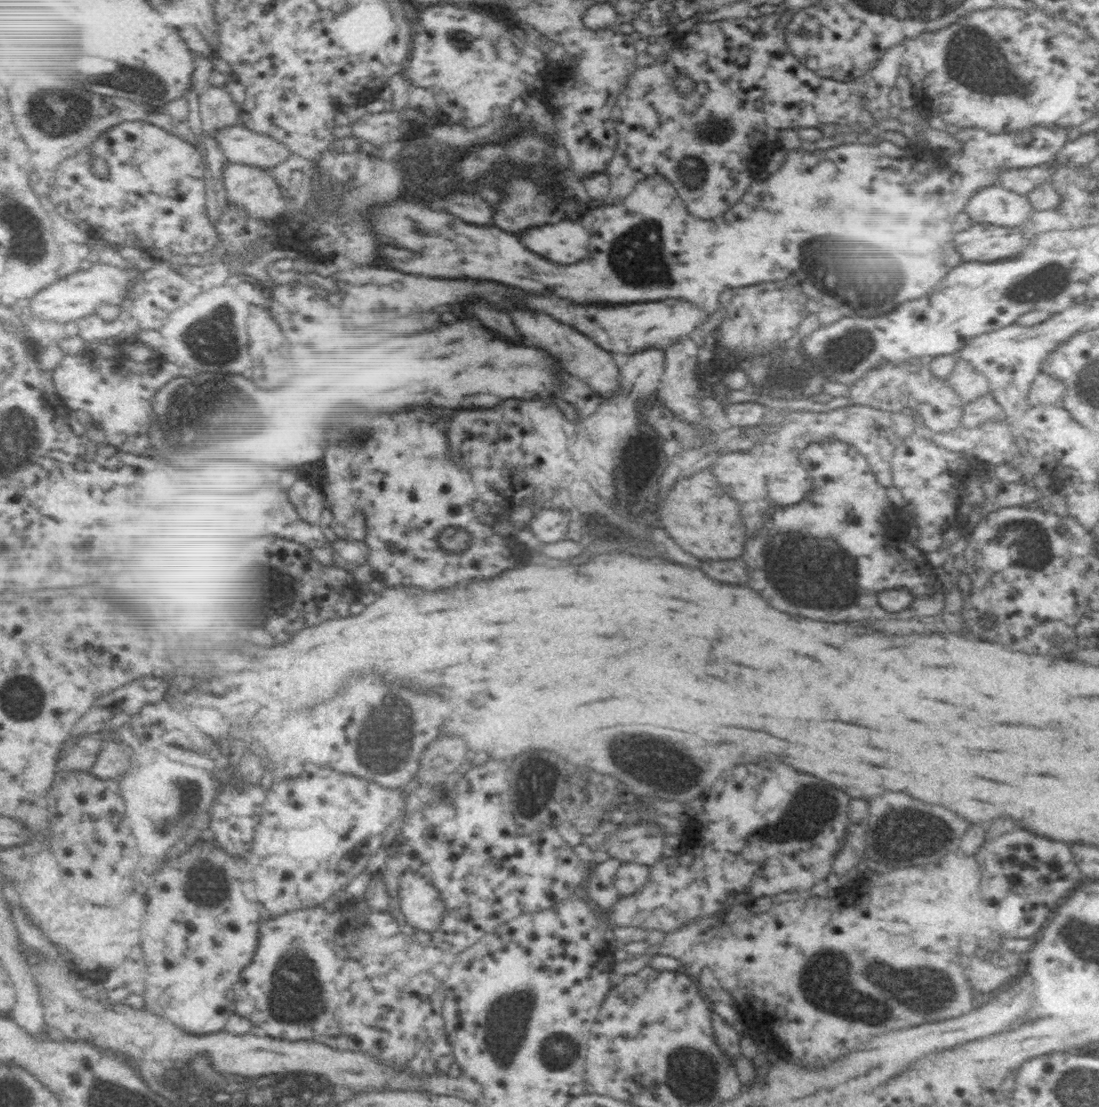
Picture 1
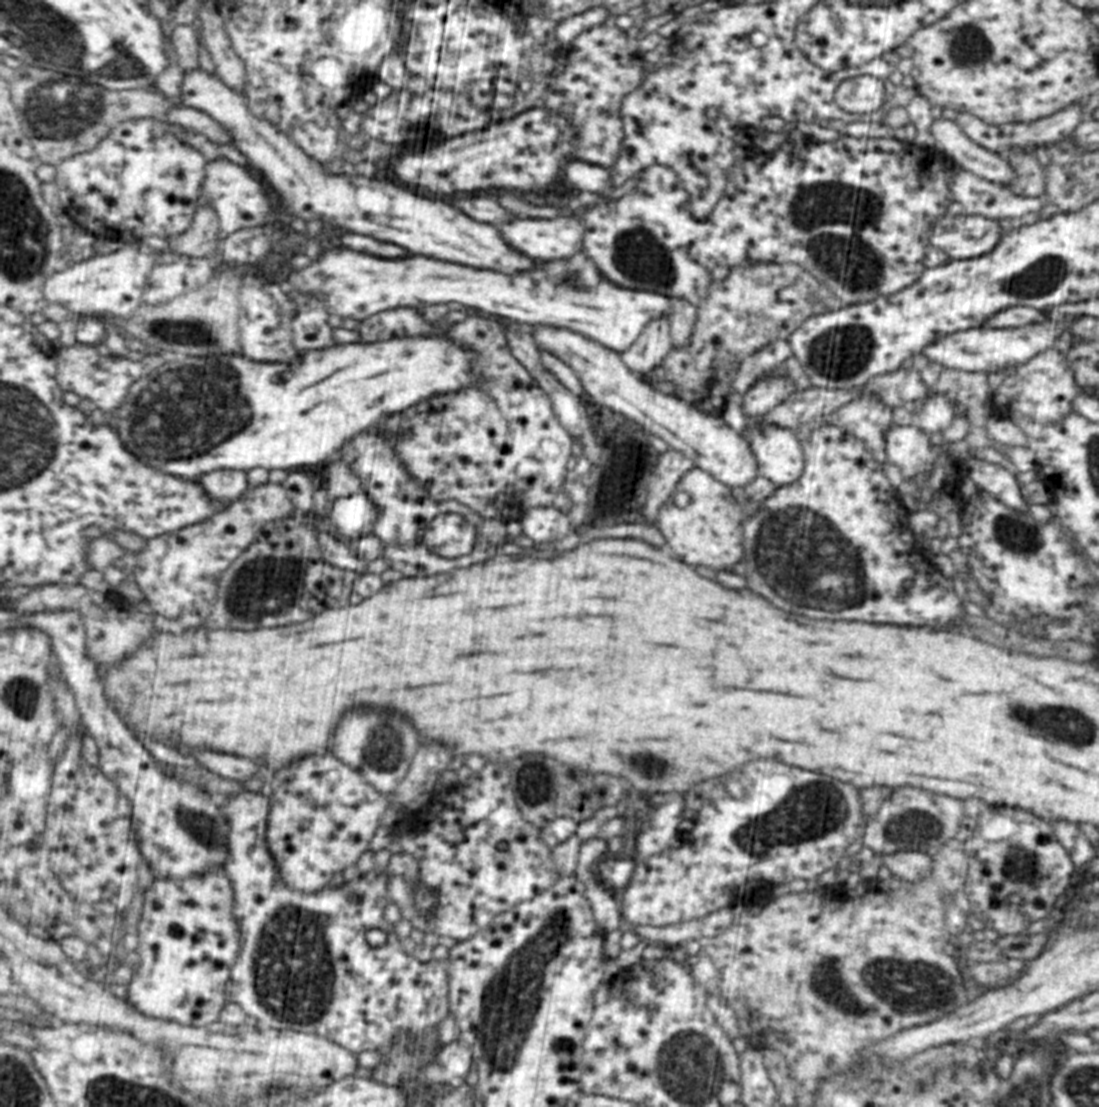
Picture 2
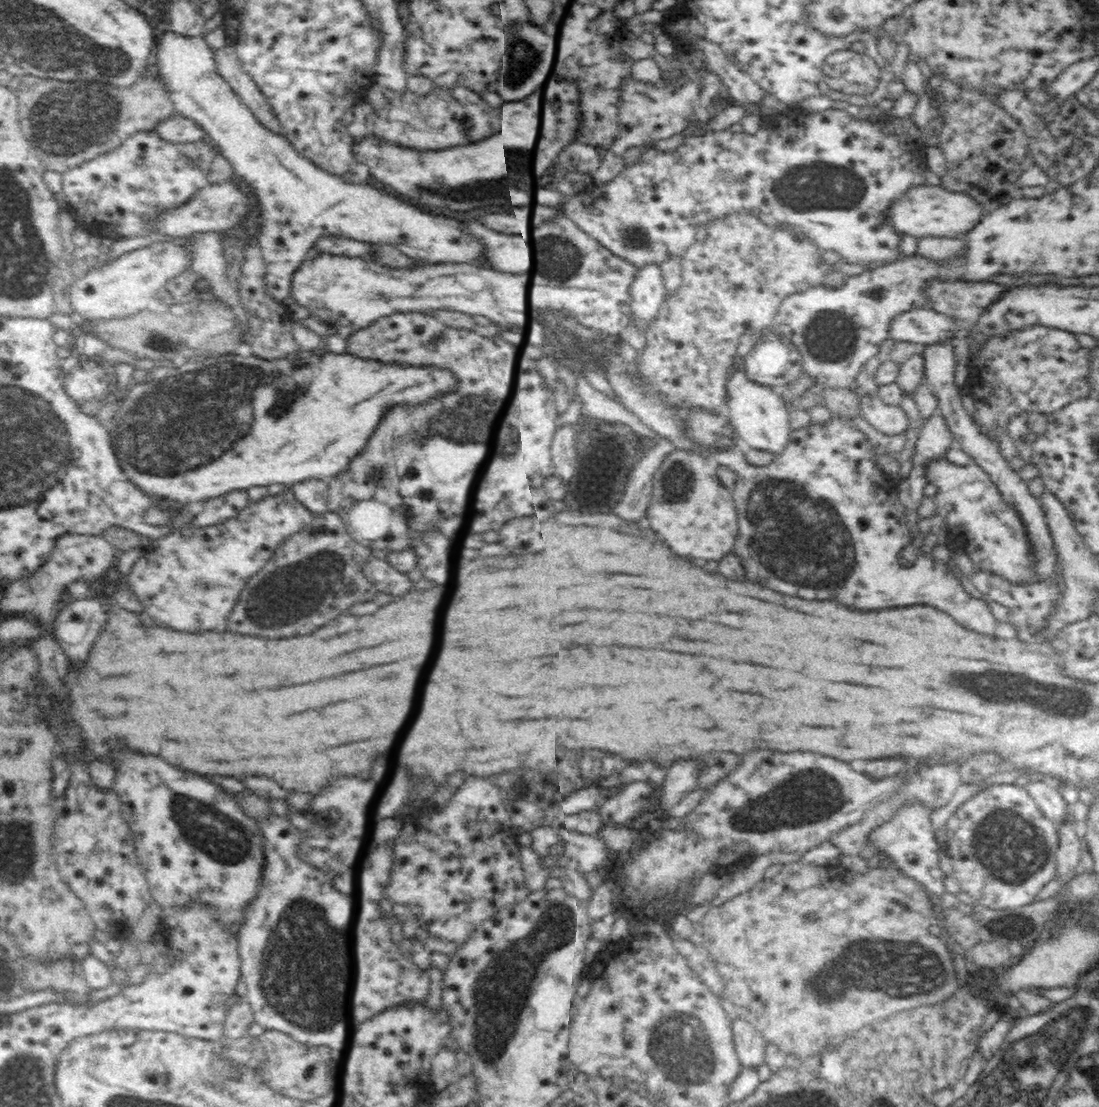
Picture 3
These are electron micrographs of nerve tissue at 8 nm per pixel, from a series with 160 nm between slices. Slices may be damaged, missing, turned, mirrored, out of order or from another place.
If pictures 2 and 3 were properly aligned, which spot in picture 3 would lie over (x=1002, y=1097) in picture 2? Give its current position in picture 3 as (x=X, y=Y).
(x=999, y=1083)

